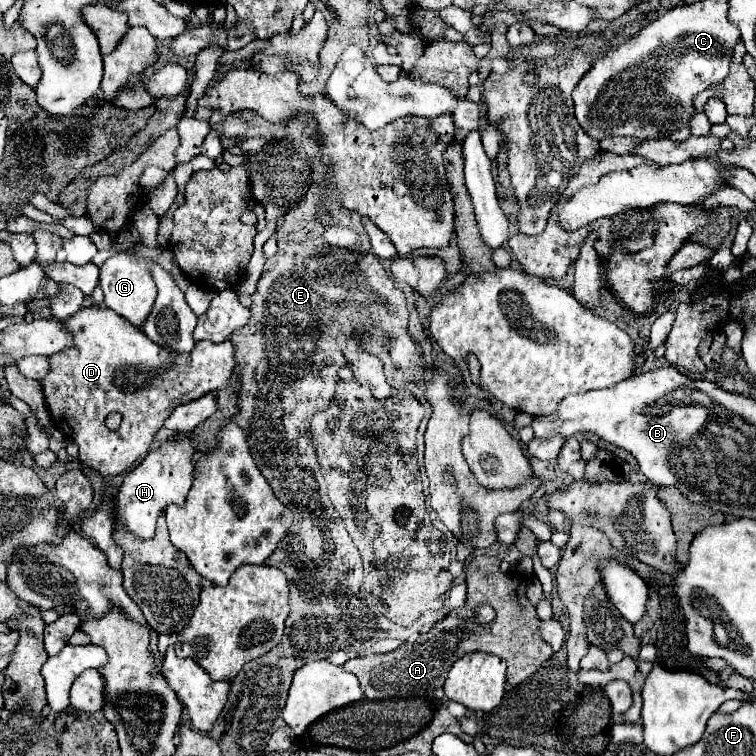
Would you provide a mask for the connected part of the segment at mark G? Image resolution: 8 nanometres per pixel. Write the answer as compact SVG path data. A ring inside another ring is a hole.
M116 253L110 257L102 269L100 269L100 283L104 289L104 303L108 309L116 311L124 319L128 319L132 325L142 327L146 315L150 313L150 307L156 299L156 283L150 273L150 265L146 259L136 259L130 253Z

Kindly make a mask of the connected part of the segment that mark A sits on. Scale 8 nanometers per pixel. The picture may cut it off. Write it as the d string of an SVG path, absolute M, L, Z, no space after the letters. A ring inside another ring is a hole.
M478 555L468 563L468 599L464 603L464 607L454 609L446 615L446 619L434 623L434 627L420 635L414 643L404 643L398 649L390 651L390 653L382 653L382 655L360 655L354 659L348 659L344 663L344 669L354 673L362 685L364 697L366 699L392 699L392 697L424 697L430 695L432 691L440 689L444 685L444 679L450 671L450 667L454 665L454 661L466 653L474 653L474 651L486 651L486 653L494 653L498 657L502 657L508 663L508 685L516 687L522 681L526 681L546 659L552 657L552 647L540 639L538 635L538 615L536 609L532 607L532 603L526 597L526 581L518 575L502 575L500 573L500 559L498 557L490 557L490 555ZM480 603L490 603L496 609L496 621L490 625L478 625L474 621L474 609Z

